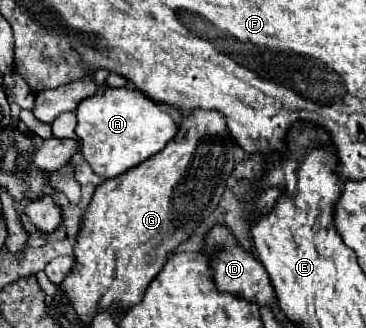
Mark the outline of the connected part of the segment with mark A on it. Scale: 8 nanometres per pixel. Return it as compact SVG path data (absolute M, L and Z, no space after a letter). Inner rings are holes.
M104 87L102 93L82 99L76 109L76 119L82 155L92 171L104 179L112 179L156 155L178 129L172 117L146 97L146 93L128 87Z

